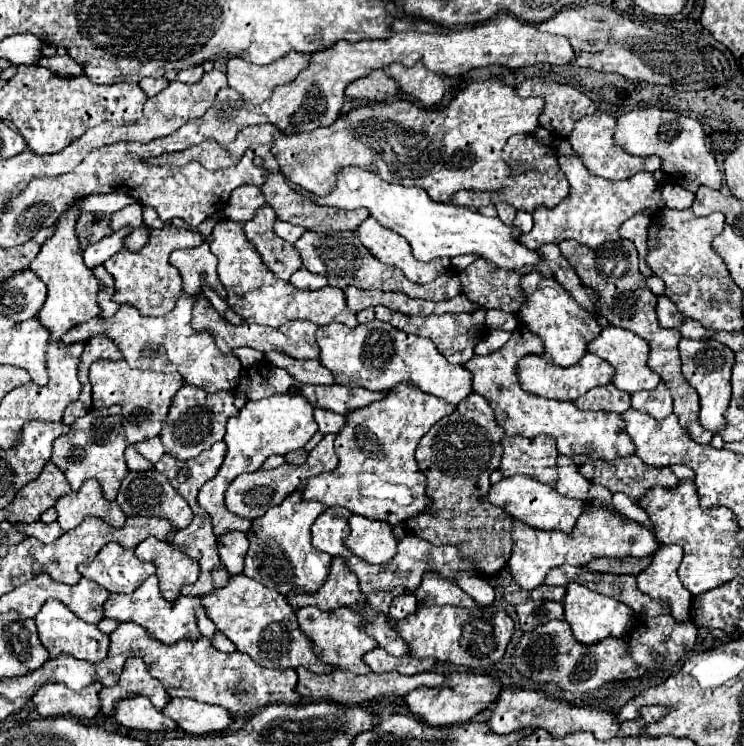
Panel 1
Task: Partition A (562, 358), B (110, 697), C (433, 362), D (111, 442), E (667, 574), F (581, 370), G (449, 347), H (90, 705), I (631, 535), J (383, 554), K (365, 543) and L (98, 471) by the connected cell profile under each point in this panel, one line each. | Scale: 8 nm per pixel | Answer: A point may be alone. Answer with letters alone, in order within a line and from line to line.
A
B
C
D L
E
F
G
H
I
J K

